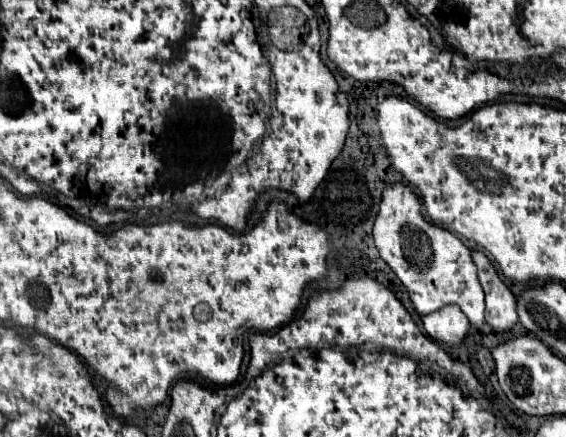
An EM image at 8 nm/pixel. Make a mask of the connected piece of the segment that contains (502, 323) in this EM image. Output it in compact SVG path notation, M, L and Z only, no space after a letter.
M470 250L470 254L478 268L482 290L486 294L486 322L494 328L494 332L502 334L518 322L516 298L498 276L494 264L480 250Z

